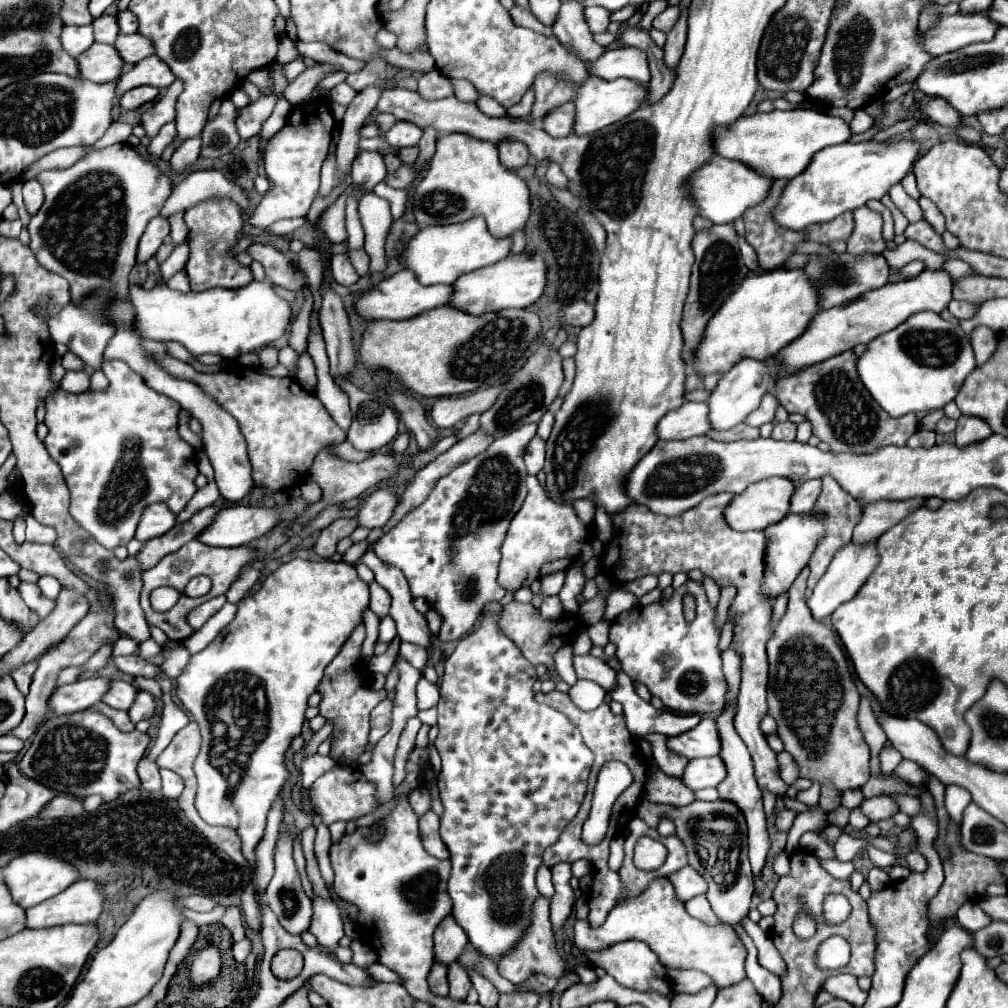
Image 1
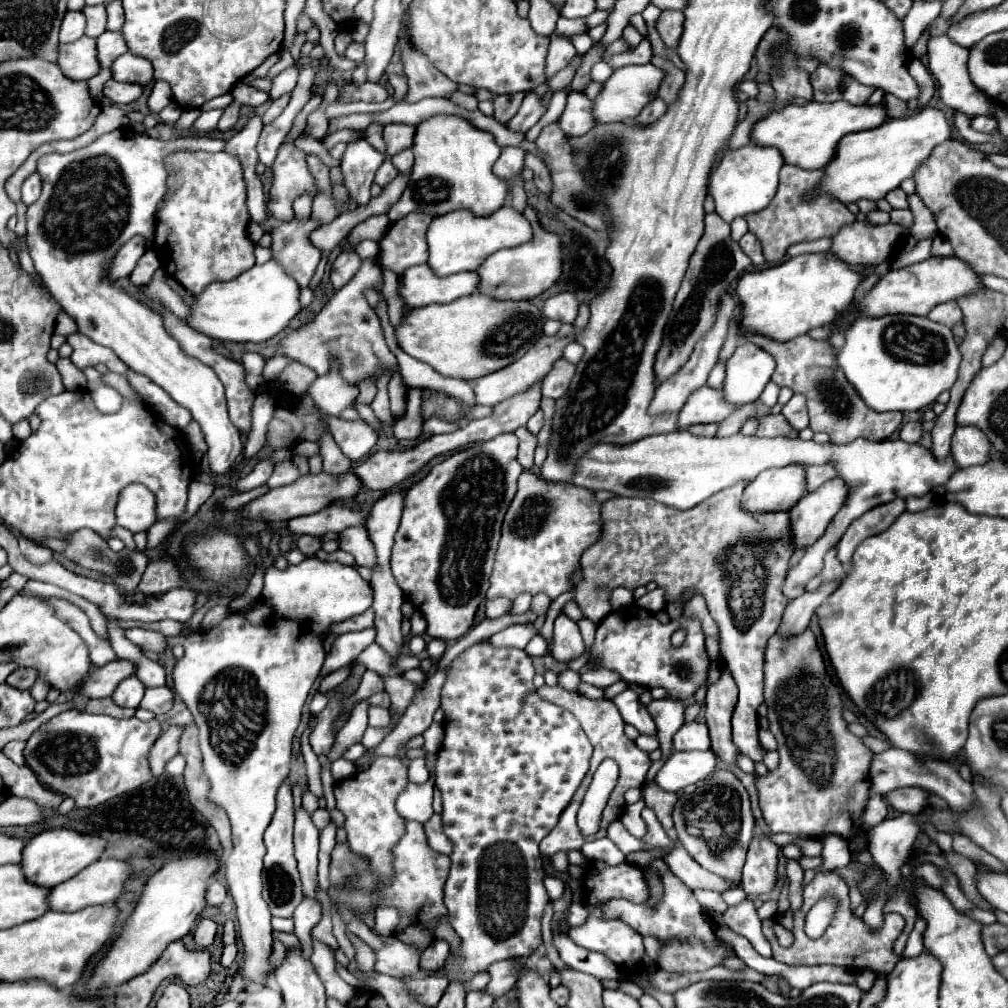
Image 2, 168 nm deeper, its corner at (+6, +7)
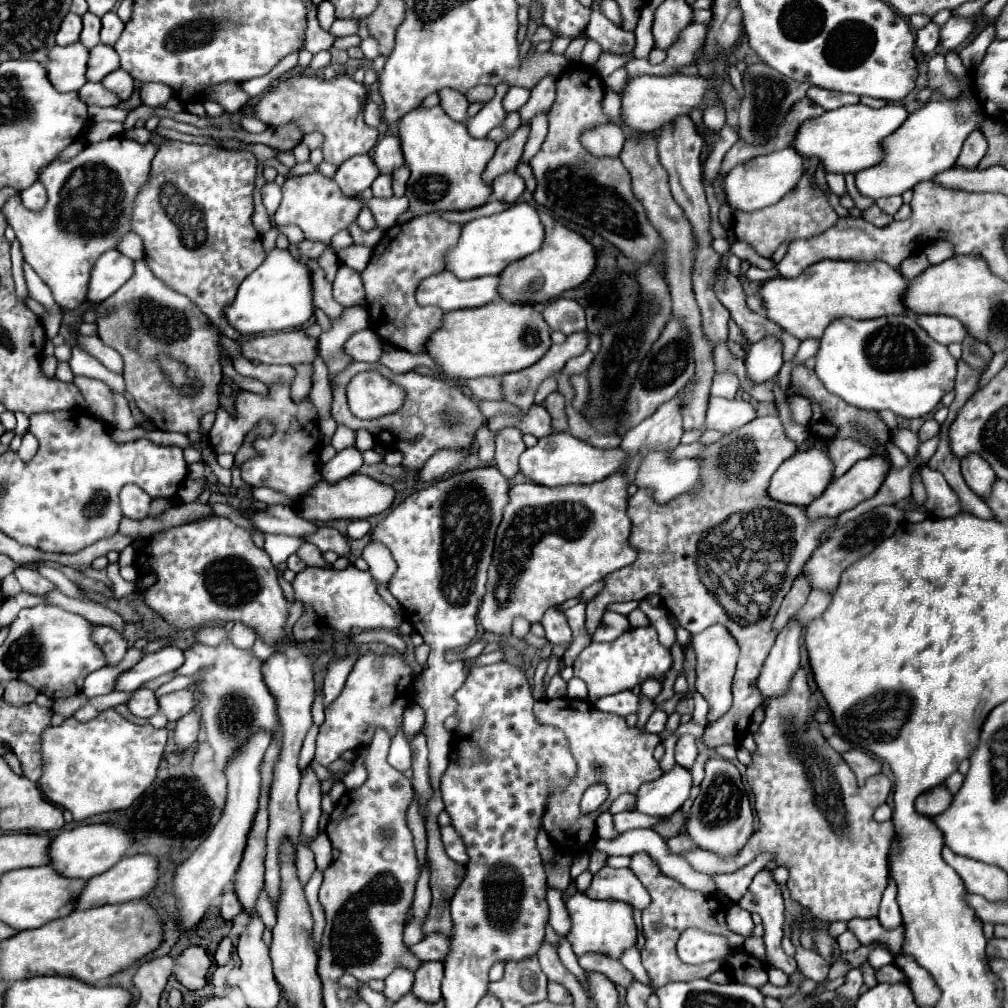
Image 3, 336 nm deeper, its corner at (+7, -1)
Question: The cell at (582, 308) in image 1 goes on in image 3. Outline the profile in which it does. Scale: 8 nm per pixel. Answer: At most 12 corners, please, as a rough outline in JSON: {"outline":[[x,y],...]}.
{"outline":[[570,298],[550,300],[542,312],[566,336],[584,330],[584,308]]}

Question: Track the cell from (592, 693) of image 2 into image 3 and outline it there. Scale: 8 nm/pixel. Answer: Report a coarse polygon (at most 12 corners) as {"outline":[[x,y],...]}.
{"outline":[[632,690],[598,698],[592,706],[626,718],[638,714],[640,698]]}

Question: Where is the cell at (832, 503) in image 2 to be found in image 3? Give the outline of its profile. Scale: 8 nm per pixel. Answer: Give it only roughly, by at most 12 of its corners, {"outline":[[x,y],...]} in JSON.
{"outline":[[856,462],[808,506],[808,518],[836,518],[872,498],[888,464]]}

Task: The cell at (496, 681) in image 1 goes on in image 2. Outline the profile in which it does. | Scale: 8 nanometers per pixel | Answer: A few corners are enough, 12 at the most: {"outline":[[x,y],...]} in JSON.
{"outline":[[525,650],[441,690],[445,906],[467,984],[527,958],[541,840],[589,770]]}

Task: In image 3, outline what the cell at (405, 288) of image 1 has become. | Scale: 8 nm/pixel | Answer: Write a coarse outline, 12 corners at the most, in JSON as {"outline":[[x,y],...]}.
{"outline":[[498,276],[424,278],[420,306],[444,312],[478,308],[498,298]]}

